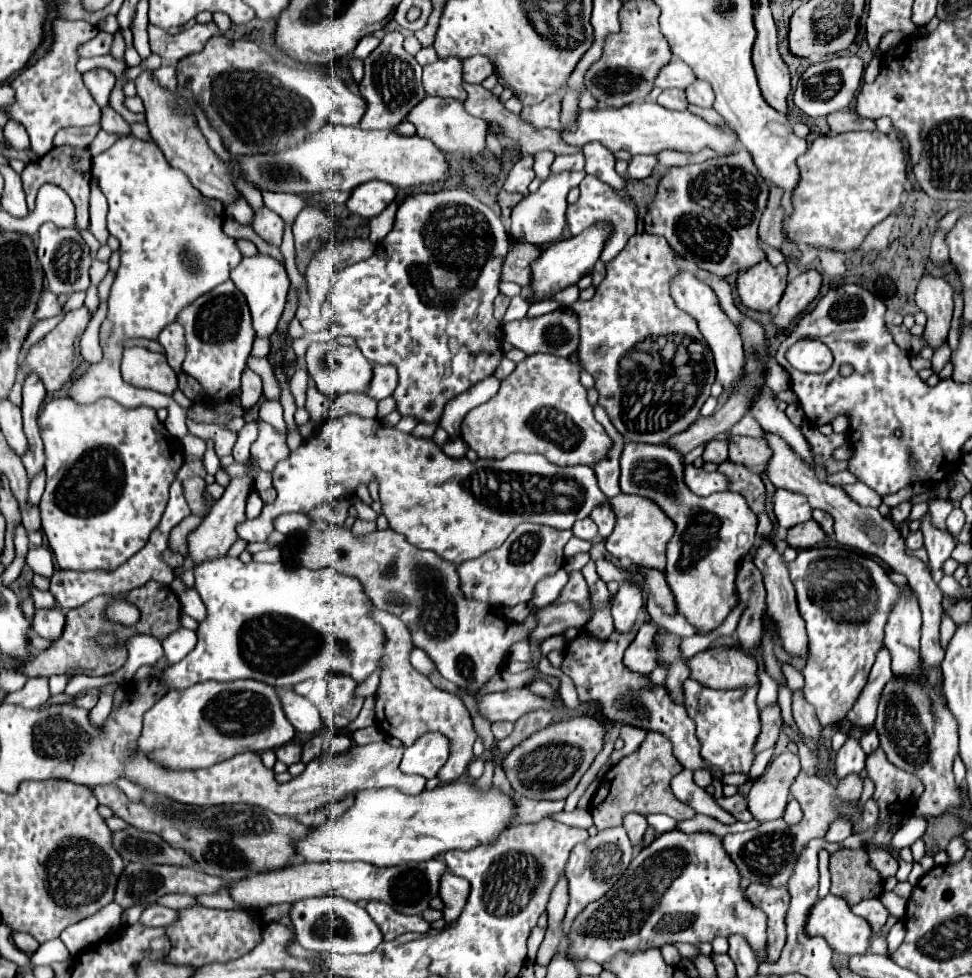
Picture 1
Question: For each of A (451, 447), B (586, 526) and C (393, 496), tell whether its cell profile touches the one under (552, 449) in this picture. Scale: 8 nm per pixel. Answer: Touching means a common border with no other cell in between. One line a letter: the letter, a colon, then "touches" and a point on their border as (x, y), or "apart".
A: touches (464, 440)
B: apart
C: touches (539, 454)

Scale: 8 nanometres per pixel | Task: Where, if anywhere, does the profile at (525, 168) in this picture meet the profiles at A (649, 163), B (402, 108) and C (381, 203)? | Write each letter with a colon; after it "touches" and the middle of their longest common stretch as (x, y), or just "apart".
A: apart
B: apart
C: apart

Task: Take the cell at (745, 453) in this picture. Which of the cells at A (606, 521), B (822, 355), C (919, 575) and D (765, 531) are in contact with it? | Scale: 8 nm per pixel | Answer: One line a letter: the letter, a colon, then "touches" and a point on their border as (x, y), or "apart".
A: apart
B: apart
C: touches (771, 450)
D: apart

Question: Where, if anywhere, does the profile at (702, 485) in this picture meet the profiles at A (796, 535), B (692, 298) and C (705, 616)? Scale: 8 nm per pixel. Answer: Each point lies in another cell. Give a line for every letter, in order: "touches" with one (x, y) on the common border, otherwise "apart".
A: apart
B: apart
C: touches (698, 494)

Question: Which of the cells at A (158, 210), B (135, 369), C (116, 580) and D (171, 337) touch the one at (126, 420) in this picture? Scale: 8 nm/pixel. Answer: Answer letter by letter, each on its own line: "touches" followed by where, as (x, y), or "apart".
A: touches (113, 400)
B: apart
C: touches (132, 554)
D: apart

